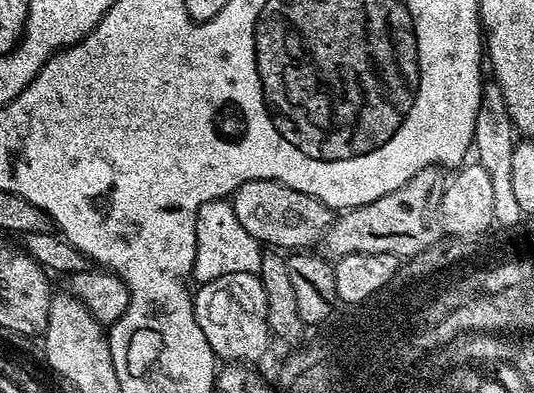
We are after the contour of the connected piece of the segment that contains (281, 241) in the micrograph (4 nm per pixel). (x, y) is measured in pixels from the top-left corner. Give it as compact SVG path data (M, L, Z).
M276 180L242 182L242 186L232 193L230 203L246 234L272 250L311 249L323 241L334 219L333 209L327 208L321 200L298 190L290 190L290 186L279 184Z

